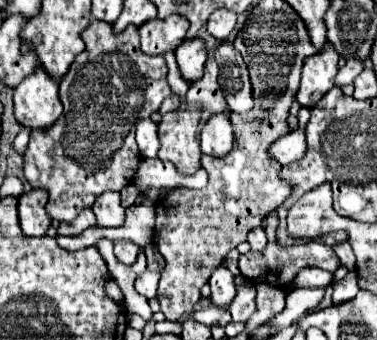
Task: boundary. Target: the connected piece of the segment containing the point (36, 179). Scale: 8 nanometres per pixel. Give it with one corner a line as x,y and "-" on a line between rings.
92,20
90,26
80,34
80,38
84,40
86,50
76,56
76,60
72,62
70,70
68,70
68,72
64,74
64,78
60,80
60,102
64,104
64,114
62,114
62,118
58,118
58,122
54,122
54,126
50,126
50,130
34,130
32,136
30,136
26,154
24,154
24,176
26,176
26,180
32,184
32,188
44,188
44,190
48,190
50,198
48,198
46,210
48,210
50,218
60,220
60,222
74,220
86,206
92,206
94,200
96,200
102,192
106,192
106,190
122,190
124,186
128,186
128,184
132,182
132,178
134,178
134,174
136,174
136,168
138,168
138,162
140,162
140,150
138,150
138,144
136,144
136,140
134,140
136,122
142,120
142,118
148,118
152,112
156,112
156,110
160,108
162,100
172,94
172,92
170,92
170,86
168,86
168,82
166,82
166,62
164,62
164,58
162,58
162,56
148,56
148,54
142,54
140,42
138,42
138,28
136,28
136,26
128,26
128,32
114,34
110,22

